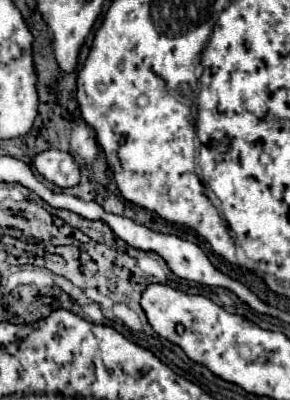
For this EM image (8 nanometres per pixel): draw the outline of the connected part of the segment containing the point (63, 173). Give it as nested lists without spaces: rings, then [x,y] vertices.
[[[47,149],[33,159],[35,169],[47,181],[55,183],[61,189],[75,187],[79,183],[79,165],[73,155],[63,153],[59,149]]]

